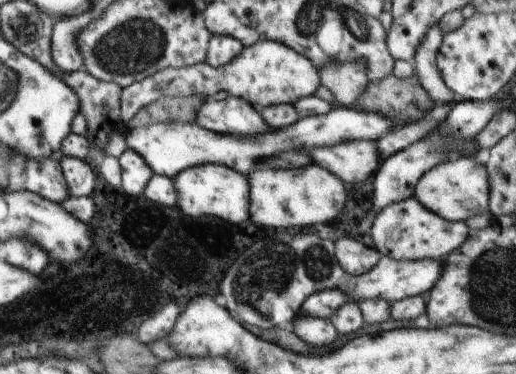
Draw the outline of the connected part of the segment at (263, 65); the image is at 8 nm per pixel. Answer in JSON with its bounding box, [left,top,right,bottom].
[120,39,320,127]

